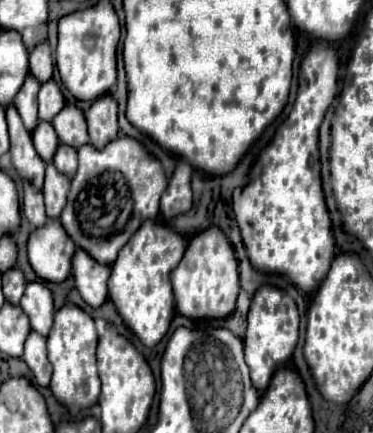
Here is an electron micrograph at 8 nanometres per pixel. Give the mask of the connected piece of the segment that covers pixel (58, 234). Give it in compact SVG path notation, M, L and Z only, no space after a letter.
M49 219L41 229L31 233L27 249L29 263L41 279L49 283L63 283L69 277L75 245L69 241L69 235L61 229L59 221Z

